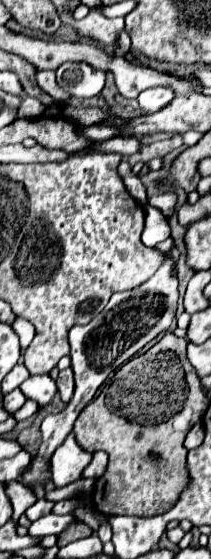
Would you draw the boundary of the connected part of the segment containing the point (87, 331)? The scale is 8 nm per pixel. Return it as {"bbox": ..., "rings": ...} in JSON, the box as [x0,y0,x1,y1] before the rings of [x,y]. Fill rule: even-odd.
{"bbox":[19,253,179,489],"rings":[[[167,253],[167,261],[147,283],[131,291],[115,293],[109,299],[103,313],[99,313],[87,325],[75,325],[69,331],[69,343],[71,343],[69,355],[71,355],[71,367],[75,371],[75,393],[65,411],[43,419],[43,425],[41,425],[43,441],[39,445],[37,457],[25,467],[25,473],[21,475],[19,483],[33,489],[33,487],[45,487],[51,481],[51,455],[73,431],[73,423],[77,415],[95,397],[95,391],[99,389],[99,385],[111,373],[115,373],[123,363],[127,363],[129,357],[133,357],[141,347],[145,347],[149,341],[153,341],[157,335],[161,335],[163,331],[171,327],[175,319],[175,311],[177,311],[177,299],[179,299],[177,279],[173,275],[173,269],[175,269],[175,261],[171,253]],[[139,293],[143,297],[139,297]]]}

